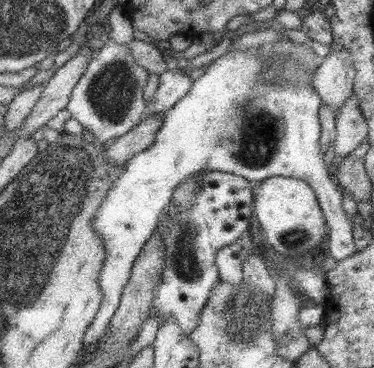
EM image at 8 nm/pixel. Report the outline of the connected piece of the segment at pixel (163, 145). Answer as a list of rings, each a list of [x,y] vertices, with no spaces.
[[[259,48],[234,49],[219,56],[209,64],[204,74],[191,82],[191,88],[177,100],[165,113],[165,118],[157,131],[153,144],[145,150],[137,152],[125,163],[121,174],[113,180],[105,192],[105,199],[101,200],[99,208],[93,215],[91,227],[97,231],[105,249],[105,258],[99,274],[97,274],[97,287],[101,291],[101,304],[89,322],[82,339],[83,350],[90,352],[101,337],[103,330],[108,327],[111,316],[120,303],[123,286],[129,279],[131,268],[137,254],[142,251],[143,244],[155,231],[157,220],[162,217],[164,207],[172,197],[172,191],[183,179],[197,171],[221,171],[244,177],[248,182],[260,181],[273,176],[292,177],[305,181],[317,198],[321,208],[325,226],[329,227],[327,255],[335,261],[345,259],[355,252],[353,243],[352,223],[341,207],[342,195],[339,184],[329,179],[327,166],[323,161],[323,152],[320,151],[320,123],[318,118],[319,107],[322,104],[317,92],[312,88],[313,70],[303,74],[301,84],[287,84],[287,82],[271,82],[261,78],[261,71],[271,60],[265,62],[265,56],[259,55]]]

